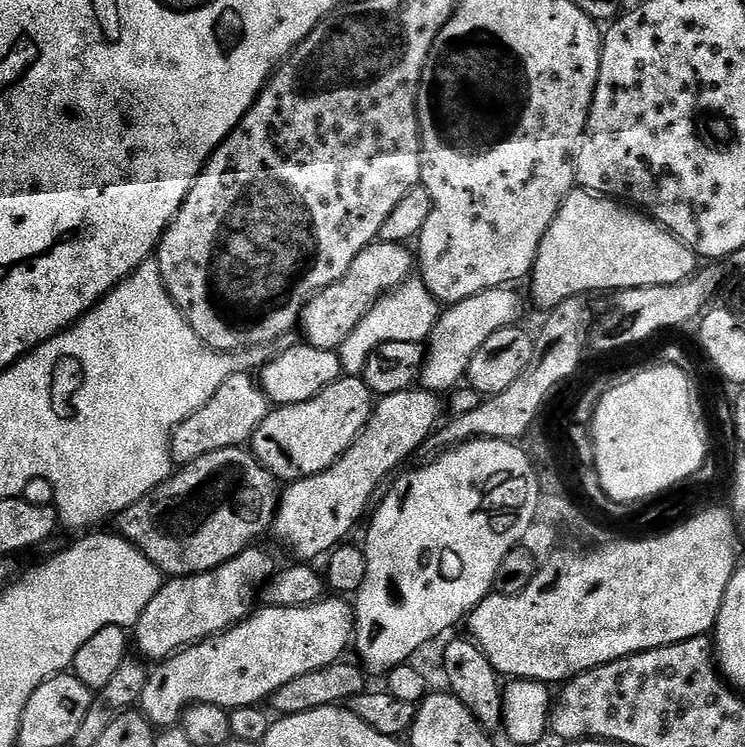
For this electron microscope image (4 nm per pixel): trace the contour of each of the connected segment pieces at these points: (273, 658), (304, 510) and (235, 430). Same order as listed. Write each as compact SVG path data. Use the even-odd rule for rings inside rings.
M325 598L317 604L298 606L297 608L261 607L253 611L245 620L227 628L216 636L199 640L189 648L181 648L179 652L159 661L149 671L146 690L142 690L138 708L146 719L152 723L153 729L161 730L181 723L184 711L191 704L210 702L214 706L226 709L241 708L251 704L260 706L273 696L278 689L286 686L290 678L299 678L302 674L310 674L310 670L322 670L322 666L335 664L345 655L344 647L354 640L354 608L344 598Z
M419 386L379 397L372 417L346 454L339 456L326 471L293 480L281 491L280 505L270 527L271 535L276 535L296 555L293 557L301 561L315 561L315 556L327 557L333 548L349 539L348 531L359 522L364 511L369 511L376 487L384 479L387 481L403 460L410 459L416 451L419 453L436 431L442 420L440 400L437 393Z
M237 370L233 376L226 378L226 382L222 382L222 386L218 386L218 394L214 394L210 402L194 410L190 418L183 420L172 431L173 465L189 464L194 462L194 458L202 458L202 454L214 454L214 450L247 445L269 411L270 401L264 395L263 388L253 377L251 380L244 370Z

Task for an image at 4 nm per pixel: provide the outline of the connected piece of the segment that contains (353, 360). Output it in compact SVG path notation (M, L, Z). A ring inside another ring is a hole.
M409 278L393 292L385 292L382 299L365 314L362 322L354 326L350 338L346 338L346 342L340 344L338 355L343 375L360 376L362 366L370 358L373 350L386 342L424 344L431 336L441 311L440 301L433 298L424 281L419 278Z

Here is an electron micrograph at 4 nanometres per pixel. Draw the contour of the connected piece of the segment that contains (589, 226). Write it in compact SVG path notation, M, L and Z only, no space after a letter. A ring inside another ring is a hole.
M574 190L562 202L550 230L546 230L542 238L542 246L538 246L536 261L530 273L532 300L543 310L551 310L557 308L563 300L584 296L588 292L612 294L623 289L678 284L693 276L698 268L696 263L696 253L691 252L674 233L667 232L651 216L641 214L607 196Z

